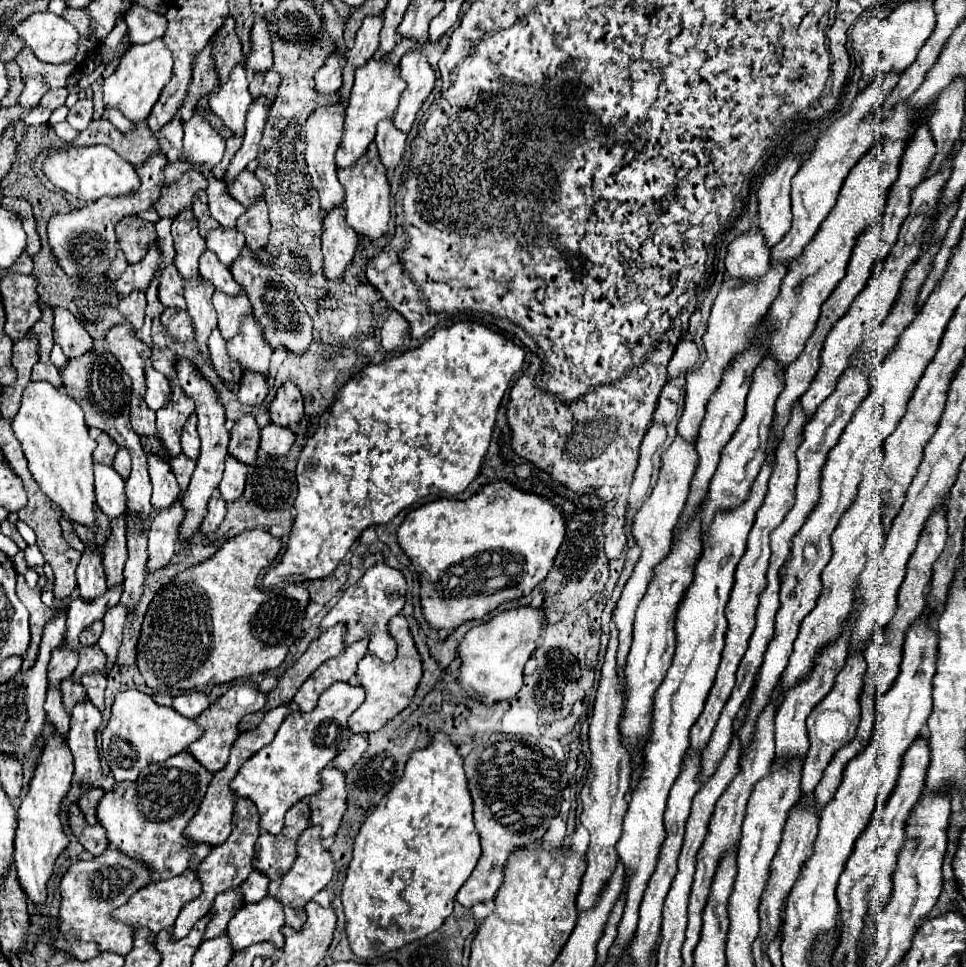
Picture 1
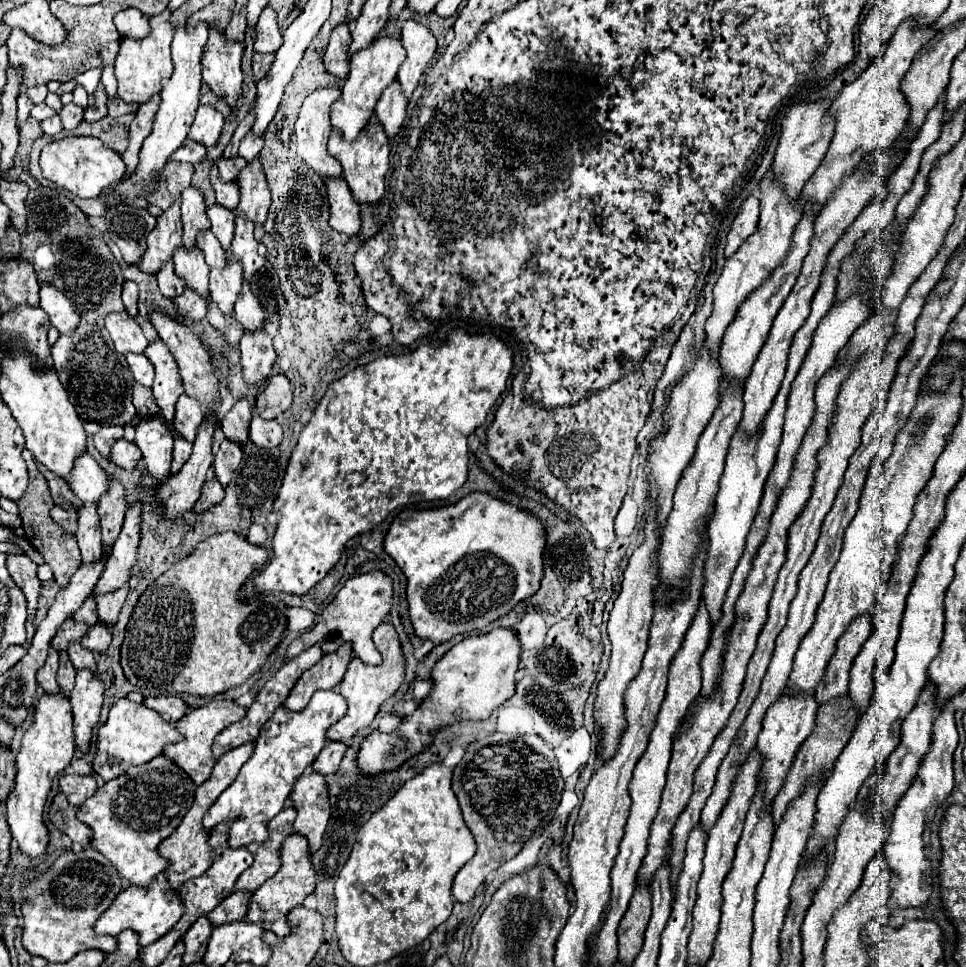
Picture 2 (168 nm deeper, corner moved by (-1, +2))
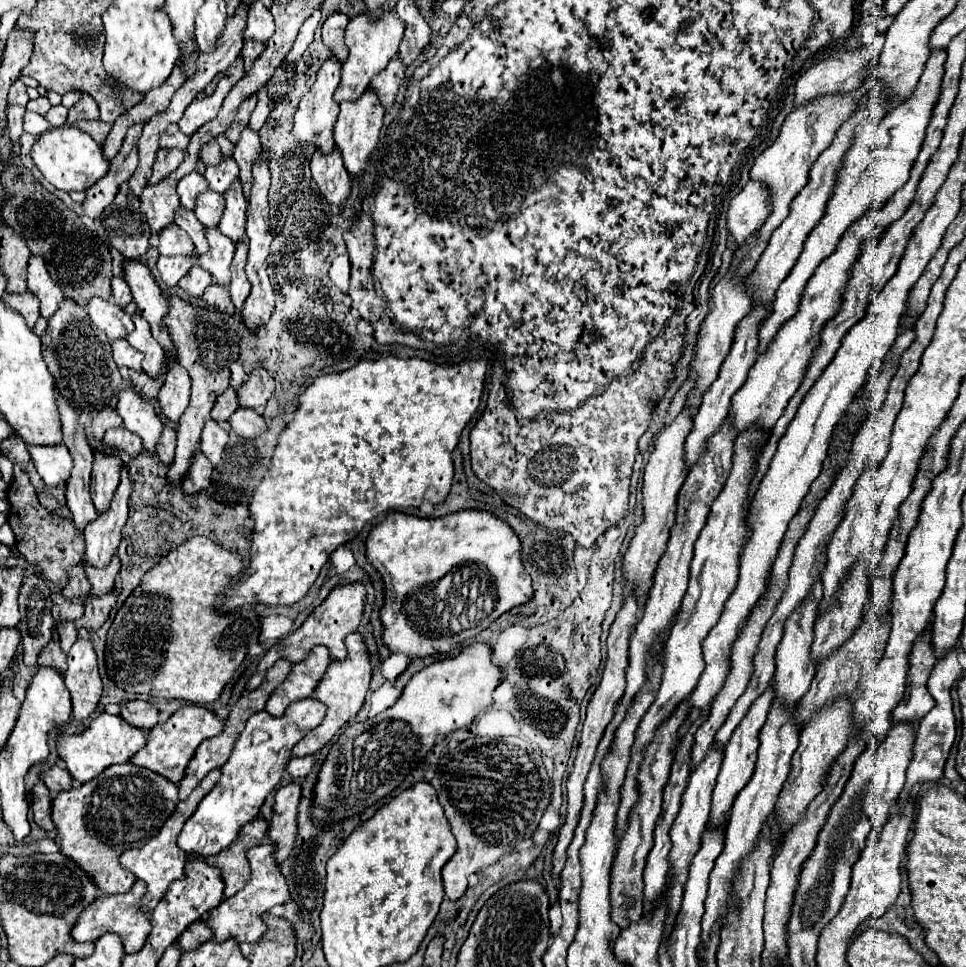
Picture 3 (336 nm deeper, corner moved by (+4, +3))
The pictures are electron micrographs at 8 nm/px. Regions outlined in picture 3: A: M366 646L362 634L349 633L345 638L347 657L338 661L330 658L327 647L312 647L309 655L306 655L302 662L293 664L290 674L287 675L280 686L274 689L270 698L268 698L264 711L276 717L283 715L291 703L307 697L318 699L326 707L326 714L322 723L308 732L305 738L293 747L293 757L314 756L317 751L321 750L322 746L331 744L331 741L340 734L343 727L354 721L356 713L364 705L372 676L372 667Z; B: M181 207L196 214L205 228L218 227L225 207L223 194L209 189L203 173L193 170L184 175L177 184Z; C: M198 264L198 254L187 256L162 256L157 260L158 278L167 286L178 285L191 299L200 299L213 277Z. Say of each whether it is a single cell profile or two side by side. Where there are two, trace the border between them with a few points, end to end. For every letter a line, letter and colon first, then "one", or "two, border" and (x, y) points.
A: two, border (333, 660), (317, 682), (312, 693), (313, 697)
B: two, border (208, 187), (196, 198), (194, 210)
C: two, border (196, 265), (186, 274), (177, 284)

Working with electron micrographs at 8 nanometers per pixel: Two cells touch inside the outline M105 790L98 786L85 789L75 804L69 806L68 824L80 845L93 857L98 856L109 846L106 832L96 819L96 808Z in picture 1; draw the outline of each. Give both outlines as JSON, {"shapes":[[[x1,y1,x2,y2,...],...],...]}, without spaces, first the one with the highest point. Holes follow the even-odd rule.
{"shapes":[[[100,785,89,787,89,789,85,789,78,800,76,800,75,805,78,805,78,809,81,810,83,817,85,817,90,825,98,823,95,812,104,792,105,790,103,790]],[[72,804,67,809,69,828,80,845,93,857,104,853,109,844,102,825,99,823,90,825,78,809,78,805]]]}

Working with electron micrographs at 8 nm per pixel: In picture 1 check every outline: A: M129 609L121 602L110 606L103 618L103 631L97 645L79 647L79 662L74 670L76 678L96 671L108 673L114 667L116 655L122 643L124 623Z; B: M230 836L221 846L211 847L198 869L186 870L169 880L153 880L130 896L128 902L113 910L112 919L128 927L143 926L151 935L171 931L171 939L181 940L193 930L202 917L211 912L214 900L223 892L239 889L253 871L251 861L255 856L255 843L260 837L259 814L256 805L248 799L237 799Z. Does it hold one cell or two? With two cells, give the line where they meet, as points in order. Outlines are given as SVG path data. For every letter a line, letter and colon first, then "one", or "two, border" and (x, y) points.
A: two, border (97, 644), (106, 656), (103, 670)
B: two, border (195, 871), (201, 884), (200, 891), (181, 908), (171, 930)

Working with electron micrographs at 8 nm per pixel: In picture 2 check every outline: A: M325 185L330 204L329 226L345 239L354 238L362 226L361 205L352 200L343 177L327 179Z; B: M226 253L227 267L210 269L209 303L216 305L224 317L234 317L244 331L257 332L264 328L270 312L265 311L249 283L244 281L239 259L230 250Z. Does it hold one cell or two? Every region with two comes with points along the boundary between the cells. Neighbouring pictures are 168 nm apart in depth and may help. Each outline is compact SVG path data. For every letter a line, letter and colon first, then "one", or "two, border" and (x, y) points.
A: one
B: two, border (243, 280), (242, 287), (234, 301), (234, 316)

